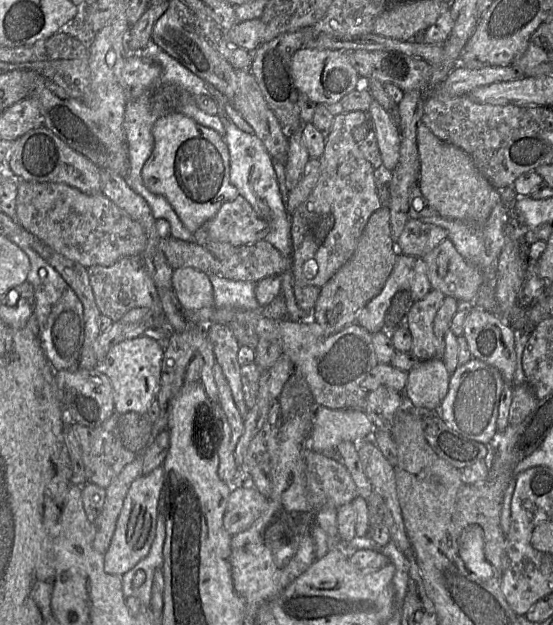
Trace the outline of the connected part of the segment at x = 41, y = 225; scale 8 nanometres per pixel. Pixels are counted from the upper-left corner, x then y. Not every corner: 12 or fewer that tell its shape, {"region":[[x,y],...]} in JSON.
{"region":[[20,181],[22,228],[87,269],[142,256],[102,193]]}

